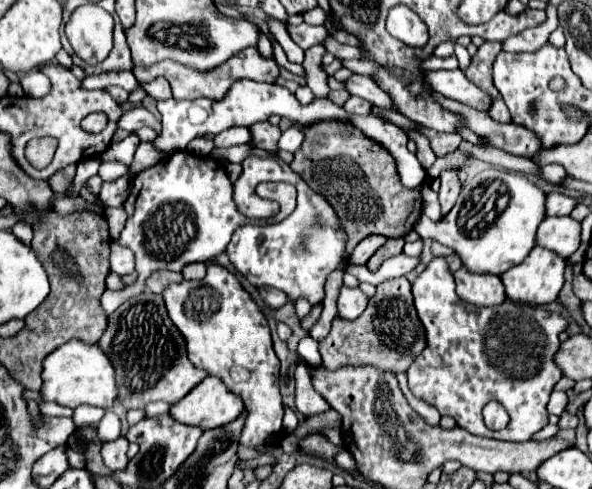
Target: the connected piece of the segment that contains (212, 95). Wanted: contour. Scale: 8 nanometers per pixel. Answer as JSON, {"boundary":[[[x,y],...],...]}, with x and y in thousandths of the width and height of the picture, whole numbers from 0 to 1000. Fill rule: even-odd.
{"boundary":[[[416,96],[412,104],[402,104],[392,121],[385,121],[382,129],[355,141],[355,145],[334,145],[324,137],[314,137],[307,129],[297,125],[270,125],[260,129],[253,137],[233,137],[226,141],[226,153],[233,166],[257,166],[264,157],[280,157],[287,166],[294,202],[334,202],[334,198],[351,198],[351,202],[378,202],[378,194],[389,186],[392,170],[405,166],[405,162],[426,162],[426,166],[446,166],[446,170],[463,170],[470,162],[470,133],[463,125],[463,117],[449,121],[439,112],[436,96]]]}

